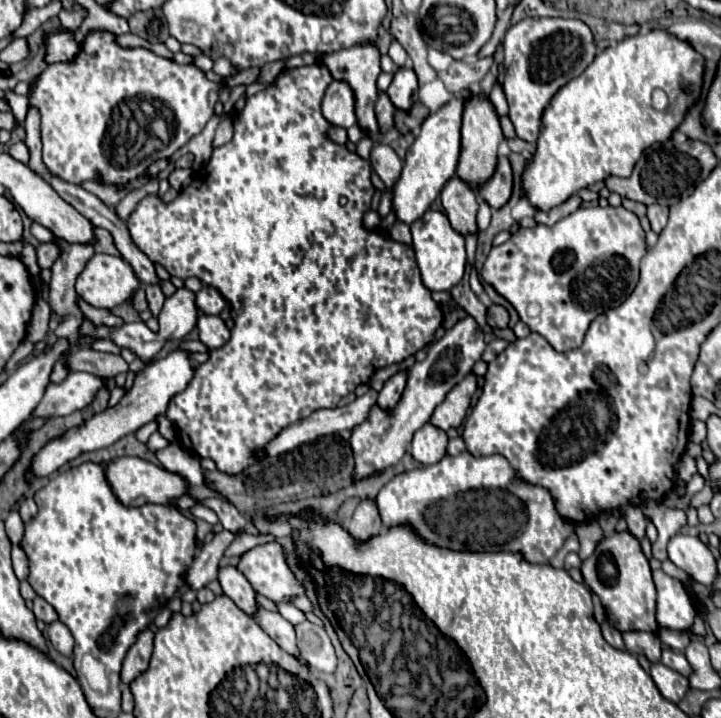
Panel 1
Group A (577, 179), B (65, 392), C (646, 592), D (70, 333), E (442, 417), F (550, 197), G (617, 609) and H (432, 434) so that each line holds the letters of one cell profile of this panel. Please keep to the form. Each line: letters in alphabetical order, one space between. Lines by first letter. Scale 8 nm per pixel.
A F
B
C G
D
E
H

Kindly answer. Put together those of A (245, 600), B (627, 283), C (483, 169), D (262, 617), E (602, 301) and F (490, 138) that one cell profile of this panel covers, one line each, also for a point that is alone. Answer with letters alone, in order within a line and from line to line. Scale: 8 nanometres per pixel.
A
B E
C F
D

